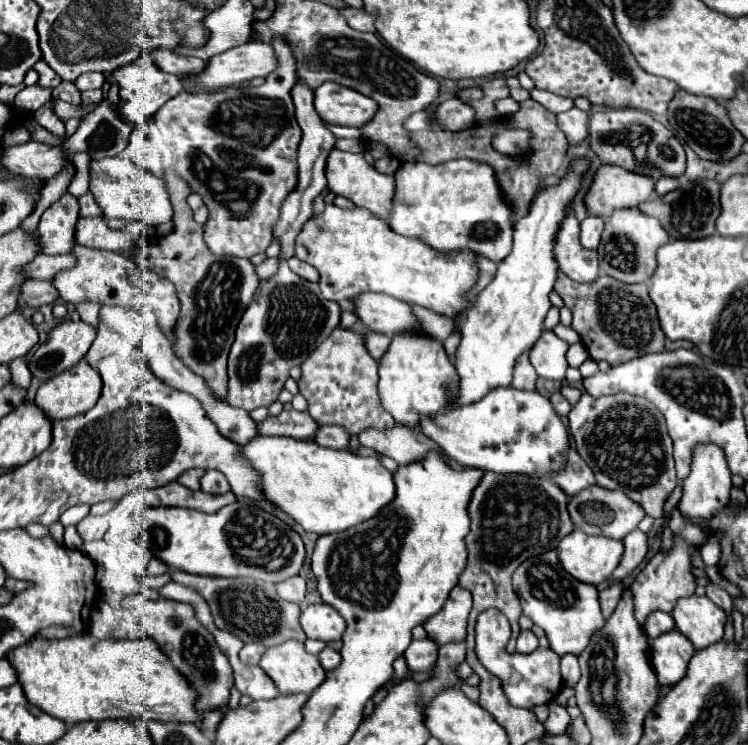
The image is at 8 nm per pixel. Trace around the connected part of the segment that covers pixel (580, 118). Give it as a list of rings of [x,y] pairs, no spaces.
[[[572,108],[568,112],[558,114],[558,126],[564,130],[570,146],[578,146],[588,136],[586,118],[588,118],[588,114],[578,108]]]

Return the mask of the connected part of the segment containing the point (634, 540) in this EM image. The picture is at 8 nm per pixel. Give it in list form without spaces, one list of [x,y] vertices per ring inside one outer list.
[[[634,530],[628,536],[624,536],[622,542],[624,542],[624,556],[622,556],[622,562],[618,564],[618,568],[612,572],[612,578],[616,582],[622,582],[624,578],[628,578],[648,552],[648,538],[640,530]]]

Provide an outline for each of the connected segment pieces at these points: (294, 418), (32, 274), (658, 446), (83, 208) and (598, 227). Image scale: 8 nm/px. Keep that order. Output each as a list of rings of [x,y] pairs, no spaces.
[[[284,410],[276,418],[266,418],[258,424],[258,436],[292,436],[302,442],[314,442],[314,434],[318,430],[318,424],[310,418],[308,412],[296,412],[296,410]]]
[[[70,254],[62,256],[40,256],[28,262],[28,270],[24,270],[26,278],[52,279],[56,275],[56,270],[64,270],[64,266],[74,266],[74,258]]]
[[[582,394],[580,402],[568,414],[568,432],[576,442],[578,454],[596,476],[596,484],[608,490],[622,490],[654,520],[662,518],[662,506],[678,484],[672,438],[668,436],[664,416],[646,398],[630,394],[600,396]]]
[[[90,194],[80,196],[78,204],[80,204],[80,216],[102,216],[102,210],[98,210],[98,204],[94,202],[94,198],[90,198]]]
[[[594,216],[584,218],[582,220],[582,232],[580,232],[580,244],[588,250],[596,250],[598,242],[600,242],[602,226],[604,226],[602,218],[594,218]]]

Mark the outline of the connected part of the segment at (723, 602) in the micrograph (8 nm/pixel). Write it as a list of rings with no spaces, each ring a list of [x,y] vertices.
[[[710,582],[710,584],[706,586],[706,596],[708,596],[714,604],[718,604],[720,608],[724,608],[726,614],[732,618],[732,598],[730,598],[730,594],[728,594],[726,590],[722,590],[720,586],[716,586],[714,582]]]

